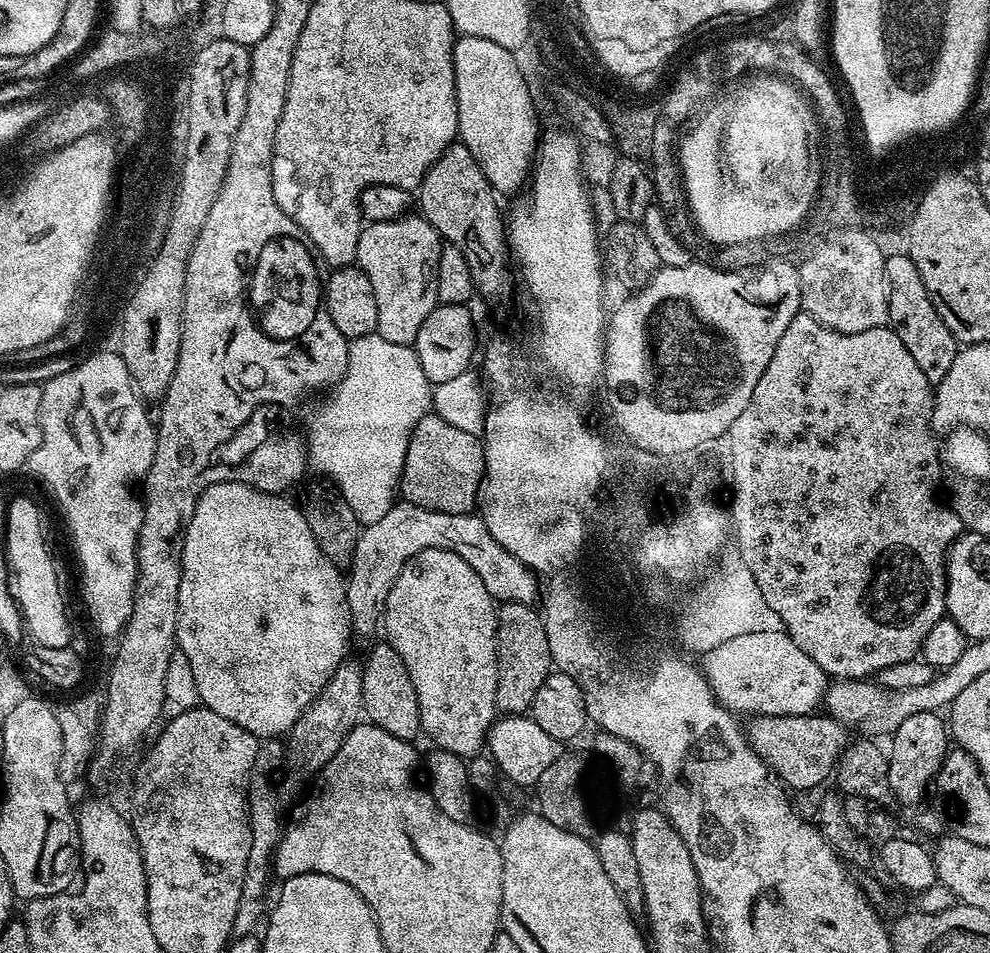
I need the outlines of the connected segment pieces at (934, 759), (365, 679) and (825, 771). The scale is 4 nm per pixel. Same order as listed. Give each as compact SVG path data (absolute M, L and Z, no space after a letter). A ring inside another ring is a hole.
M939 711L912 714L890 737L892 745L886 748L889 785L901 805L916 804L929 795L930 785L950 748L950 728L942 716Z
M387 642L376 644L362 660L362 712L371 723L376 724L386 734L394 734L394 738L415 741L421 735L420 711L418 710L418 694L414 694L414 682L410 682L410 674L398 658L398 650L394 650Z
M827 714L772 717L755 715L745 727L748 745L789 788L810 790L835 773L839 757L848 744L847 727Z

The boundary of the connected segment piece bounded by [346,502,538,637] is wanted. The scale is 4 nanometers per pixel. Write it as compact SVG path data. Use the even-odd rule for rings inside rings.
M397 502L390 510L386 510L386 514L382 518L378 518L378 522L361 527L358 546L354 546L350 565L352 573L347 573L346 587L352 631L357 637L368 636L375 628L377 631L384 614L384 603L398 578L398 574L402 574L402 566L406 566L406 562L410 562L412 556L417 556L422 550L430 550L431 548L450 550L454 554L458 554L458 558L470 562L470 566L474 566L474 574L478 574L478 578L482 578L482 583L485 584L486 590L490 590L493 600L518 602L519 604L532 604L535 601L537 573L533 572L531 568L527 568L521 560L514 558L514 554L510 554L510 550L506 550L494 540L494 534L490 534L490 530L486 530L483 515L472 512L442 514L438 510L426 510L422 506Z

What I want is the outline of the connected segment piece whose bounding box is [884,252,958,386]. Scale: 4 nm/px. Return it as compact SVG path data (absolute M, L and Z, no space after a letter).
M892 253L885 257L884 273L886 274L886 286L888 287L888 324L902 338L906 350L914 357L914 363L926 374L926 378L932 385L938 385L950 366L954 366L954 358L958 351L958 342L954 334L950 334L950 326L942 322L930 294L926 290L926 282L922 282L922 274L919 274L914 262L907 253Z

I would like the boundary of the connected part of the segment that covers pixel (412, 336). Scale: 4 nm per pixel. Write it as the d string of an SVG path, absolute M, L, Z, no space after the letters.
M405 214L399 220L369 223L361 231L356 264L369 276L378 306L376 331L382 338L399 344L415 345L418 330L430 310L437 306L436 271L442 237L419 214Z

